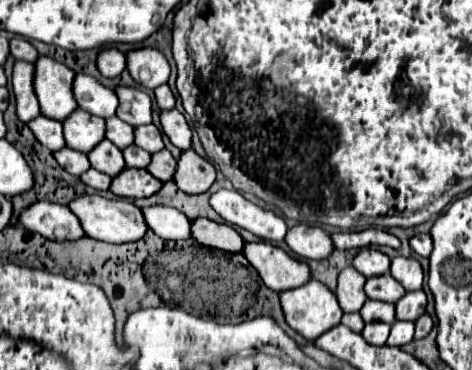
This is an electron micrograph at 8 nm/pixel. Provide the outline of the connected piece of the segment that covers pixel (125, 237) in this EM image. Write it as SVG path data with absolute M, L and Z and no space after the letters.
M78 195L78 199L72 199L68 203L68 209L80 219L84 233L98 241L130 243L130 241L142 239L142 235L148 231L142 211L126 199L106 199L100 195Z

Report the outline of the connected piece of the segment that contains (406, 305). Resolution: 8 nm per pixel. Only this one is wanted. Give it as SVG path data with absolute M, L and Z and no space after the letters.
M414 291L406 293L398 303L396 303L396 319L398 321L416 321L426 309L426 293L424 291Z

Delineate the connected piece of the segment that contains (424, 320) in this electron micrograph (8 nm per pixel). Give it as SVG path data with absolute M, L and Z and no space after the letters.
M424 313L424 315L422 315L414 325L416 325L414 339L422 339L422 337L426 337L426 335L430 333L430 329L432 329L432 319L430 319L428 313Z

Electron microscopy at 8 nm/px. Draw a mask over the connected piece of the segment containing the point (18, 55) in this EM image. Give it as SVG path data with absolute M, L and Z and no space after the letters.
M14 37L10 39L10 55L14 59L20 59L20 61L28 61L28 63L34 63L38 59L38 51L24 39L20 37Z

